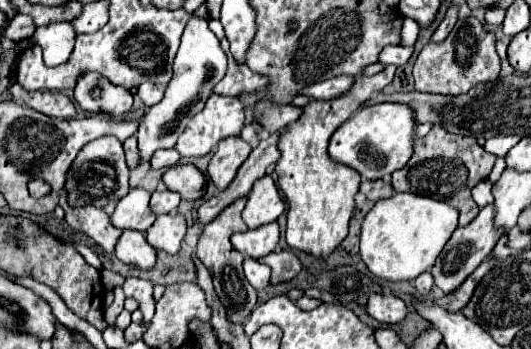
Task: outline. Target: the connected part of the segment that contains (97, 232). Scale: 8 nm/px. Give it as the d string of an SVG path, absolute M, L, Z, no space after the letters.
M64 194L59 195L59 205L64 209L64 220L72 230L78 230L78 232L84 232L86 236L90 236L108 254L114 252L114 246L116 246L122 230L118 230L110 224L110 218L104 210L100 210L96 206L70 208Z

